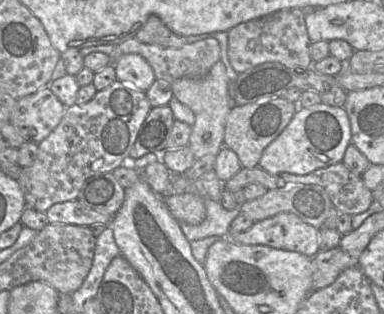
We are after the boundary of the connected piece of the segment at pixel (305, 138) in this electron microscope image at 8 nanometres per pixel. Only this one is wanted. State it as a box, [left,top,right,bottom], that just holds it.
[258,103,351,175]

